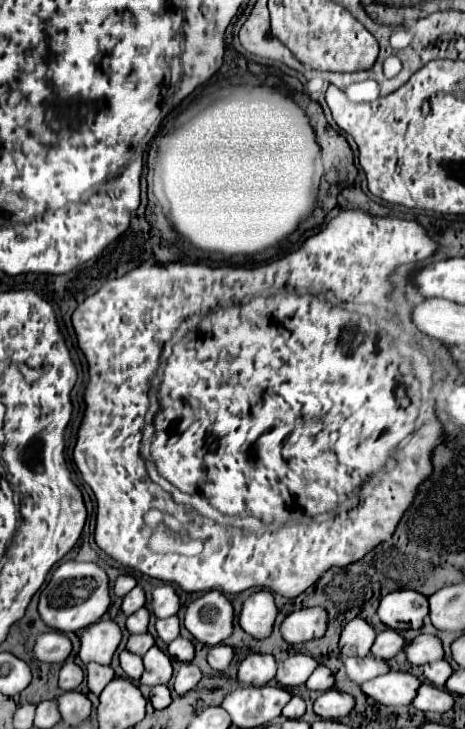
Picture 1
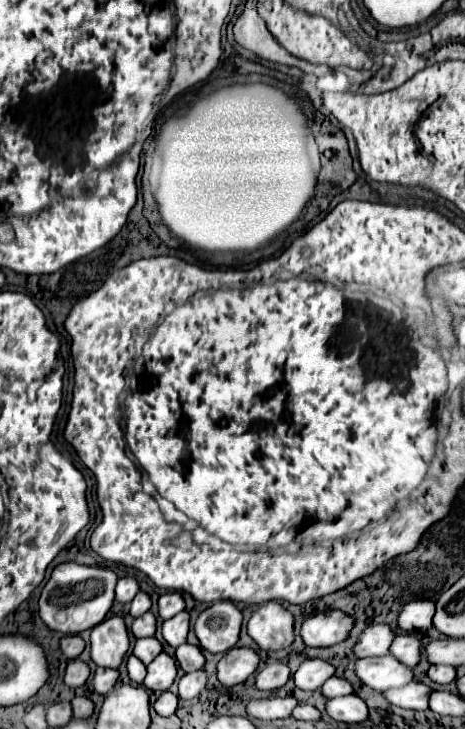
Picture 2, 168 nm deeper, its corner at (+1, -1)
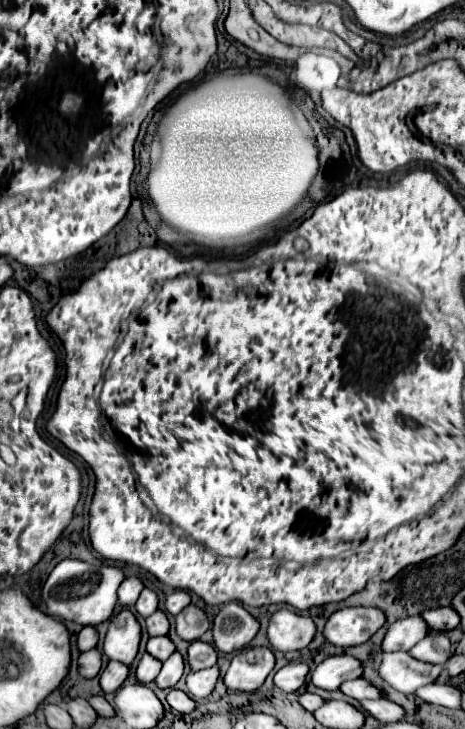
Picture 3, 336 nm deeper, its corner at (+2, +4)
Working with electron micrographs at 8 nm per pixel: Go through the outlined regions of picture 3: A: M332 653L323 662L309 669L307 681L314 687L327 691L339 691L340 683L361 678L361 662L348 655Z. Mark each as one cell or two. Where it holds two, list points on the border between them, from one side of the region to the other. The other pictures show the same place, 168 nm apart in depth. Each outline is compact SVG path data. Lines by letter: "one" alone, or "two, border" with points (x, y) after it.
A: one

